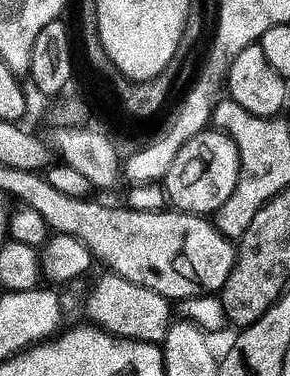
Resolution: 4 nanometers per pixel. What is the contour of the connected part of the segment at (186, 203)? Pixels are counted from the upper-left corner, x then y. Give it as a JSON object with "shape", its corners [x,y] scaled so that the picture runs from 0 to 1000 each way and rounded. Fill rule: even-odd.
{"shape":[[[717,340],[645,372],[624,399],[593,412],[586,447],[562,476],[562,516],[579,545],[631,569],[734,574],[797,532],[797,511],[810,511],[824,489],[828,455],[824,394],[786,356]]]}

